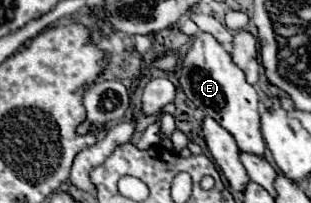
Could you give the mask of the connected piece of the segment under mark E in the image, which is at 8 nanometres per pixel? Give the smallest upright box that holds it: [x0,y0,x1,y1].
[180,31,266,155]

